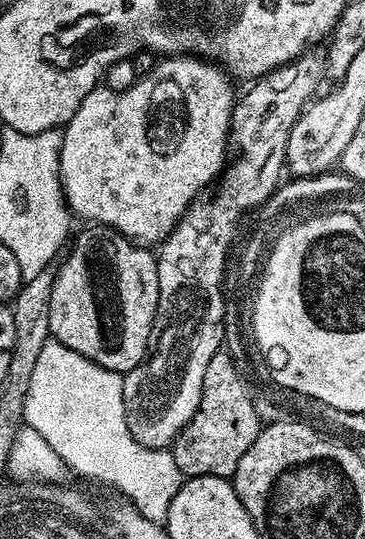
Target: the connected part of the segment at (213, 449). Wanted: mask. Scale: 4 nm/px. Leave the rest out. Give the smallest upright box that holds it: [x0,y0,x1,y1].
[171,352,259,479]

